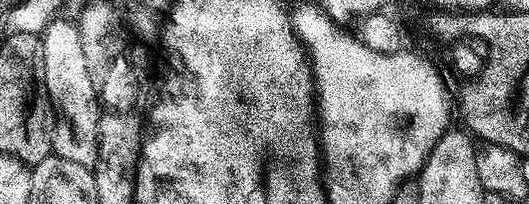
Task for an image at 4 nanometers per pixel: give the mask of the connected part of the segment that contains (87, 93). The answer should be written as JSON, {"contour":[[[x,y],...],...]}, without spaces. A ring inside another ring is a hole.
{"contour":[[[55,18],[40,33],[44,46],[44,82],[54,106],[53,155],[72,162],[93,165],[97,156],[99,89],[89,72],[88,59],[81,50],[80,34],[73,19]]]}

